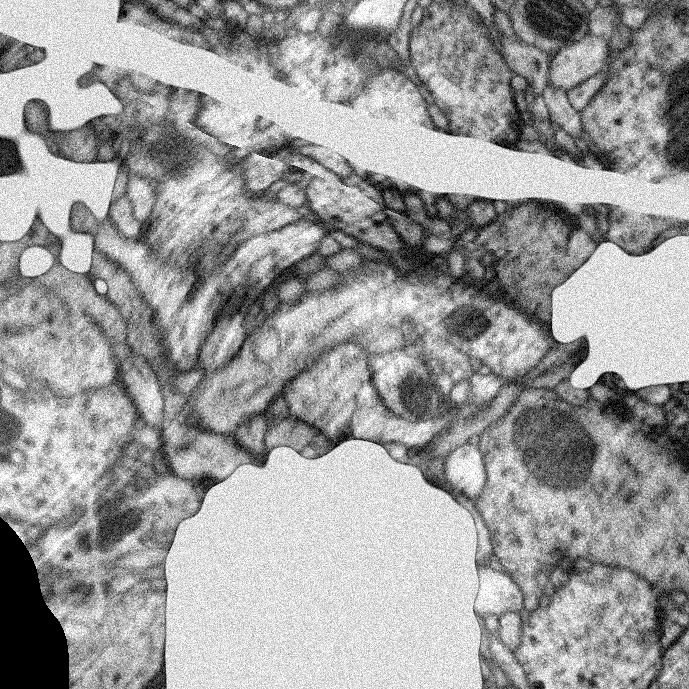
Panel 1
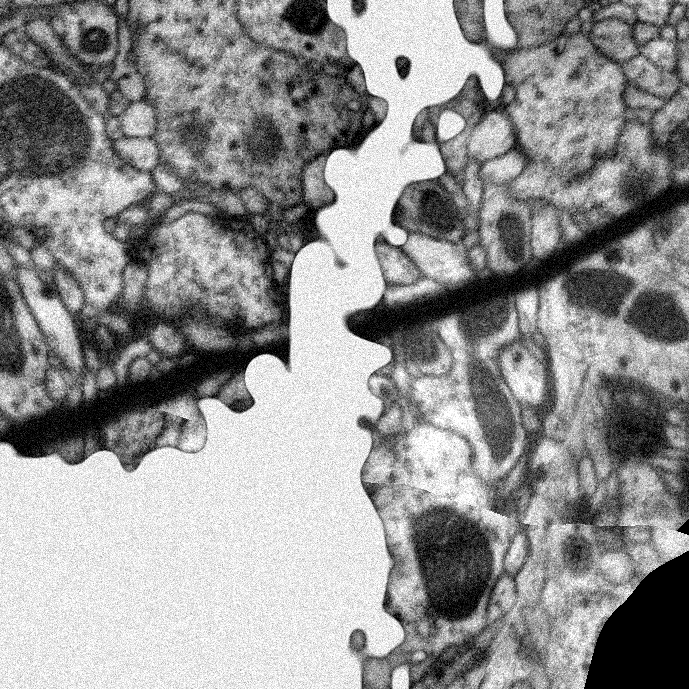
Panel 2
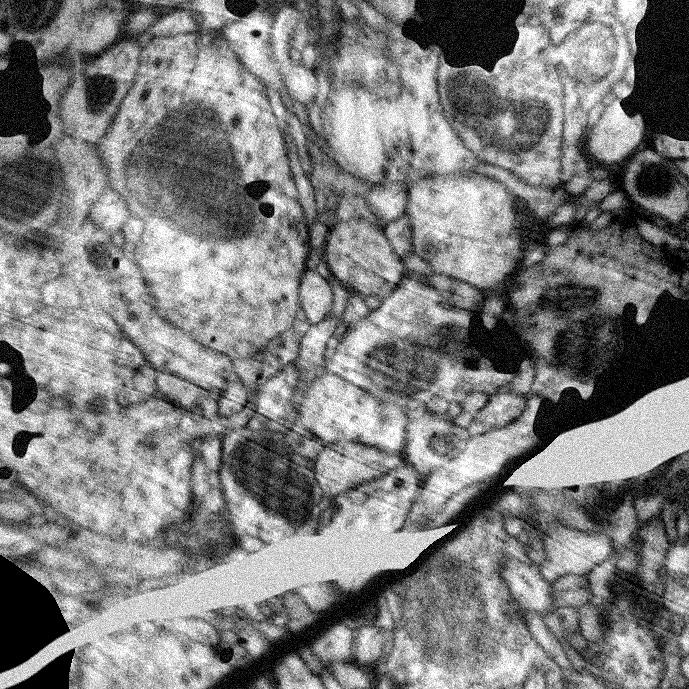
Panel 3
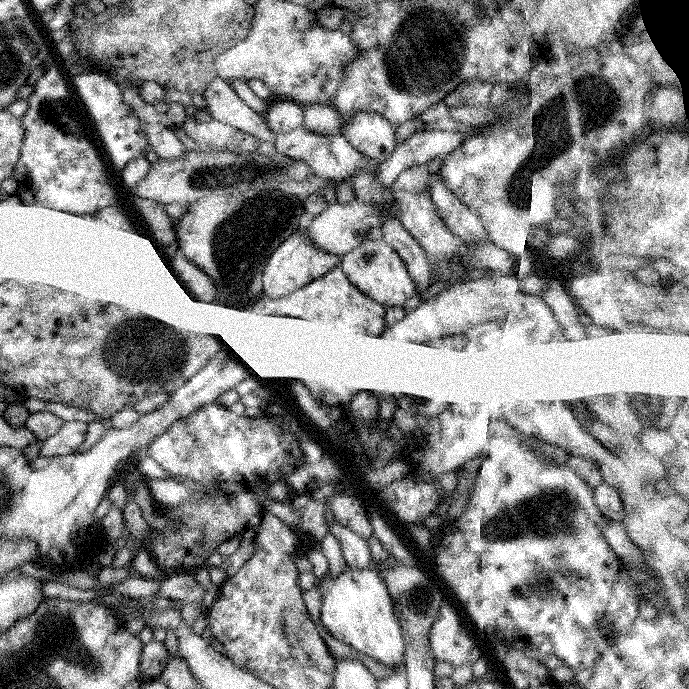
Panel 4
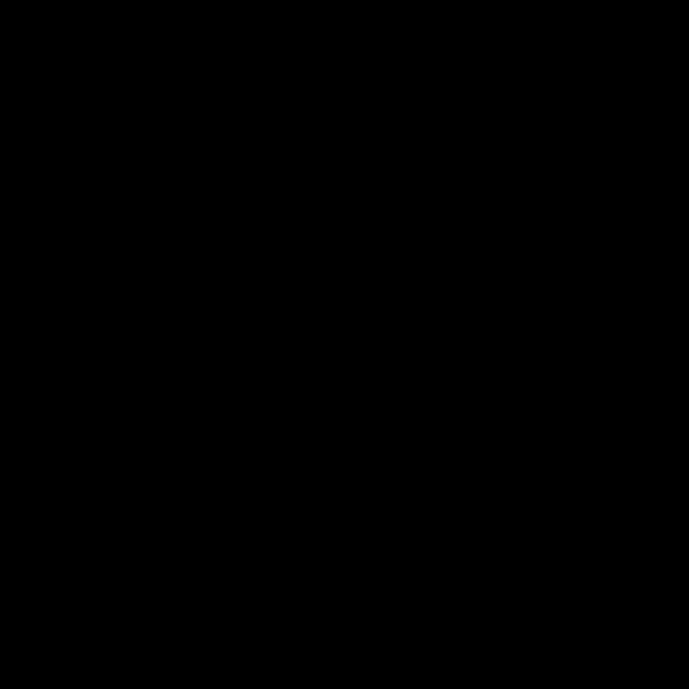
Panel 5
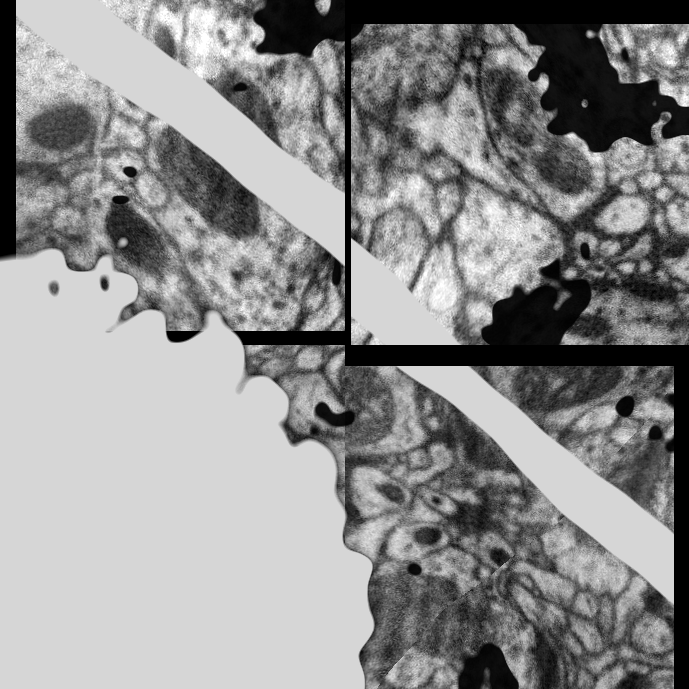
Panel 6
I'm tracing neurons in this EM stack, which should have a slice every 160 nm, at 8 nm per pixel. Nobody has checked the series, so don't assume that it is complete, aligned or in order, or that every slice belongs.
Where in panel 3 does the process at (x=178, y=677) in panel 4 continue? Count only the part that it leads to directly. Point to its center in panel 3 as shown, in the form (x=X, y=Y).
(x=653, y=181)

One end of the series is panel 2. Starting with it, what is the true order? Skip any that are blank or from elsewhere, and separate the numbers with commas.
2, 4, 1, 3, 6

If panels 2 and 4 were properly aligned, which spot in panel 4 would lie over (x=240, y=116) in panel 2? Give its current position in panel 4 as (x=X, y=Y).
(x=123, y=352)

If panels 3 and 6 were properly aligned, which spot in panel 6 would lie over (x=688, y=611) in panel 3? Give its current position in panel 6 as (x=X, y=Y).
(x=628, y=607)

